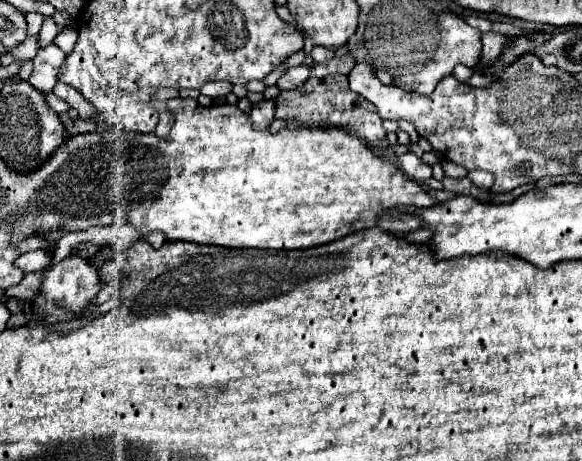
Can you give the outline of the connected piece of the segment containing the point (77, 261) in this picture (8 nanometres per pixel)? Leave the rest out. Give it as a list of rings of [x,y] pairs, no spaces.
[[[69,255],[63,261],[51,265],[49,269],[43,271],[41,277],[43,277],[43,283],[39,287],[39,293],[47,295],[47,299],[51,299],[57,307],[61,307],[61,309],[65,309],[65,311],[69,311],[73,315],[79,315],[99,291],[97,271],[87,263],[87,259],[83,259],[79,255]]]

